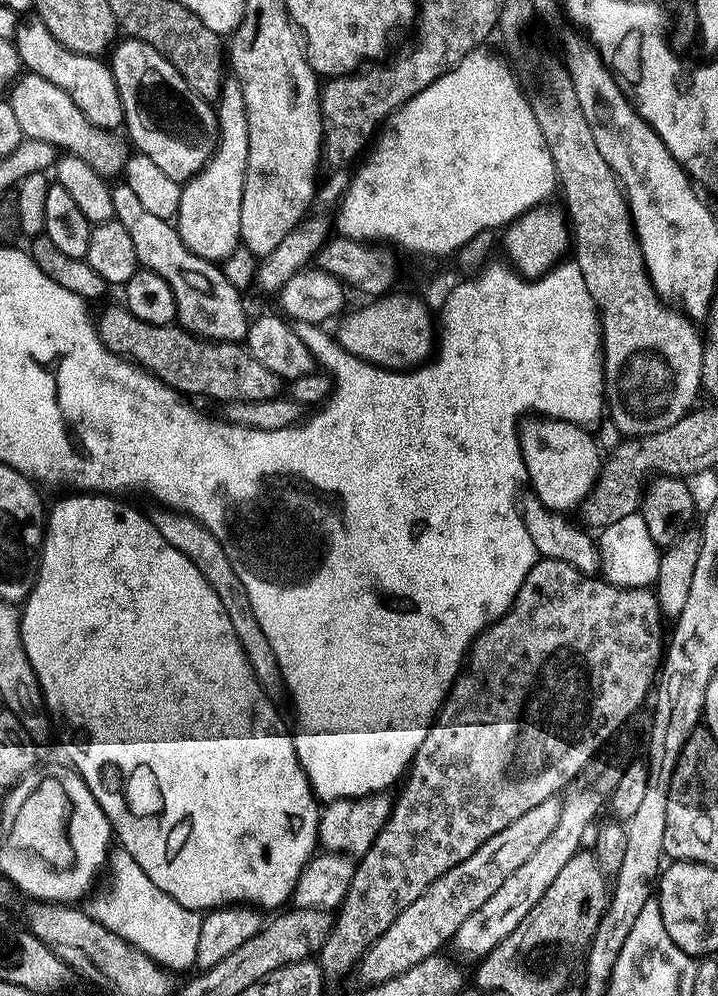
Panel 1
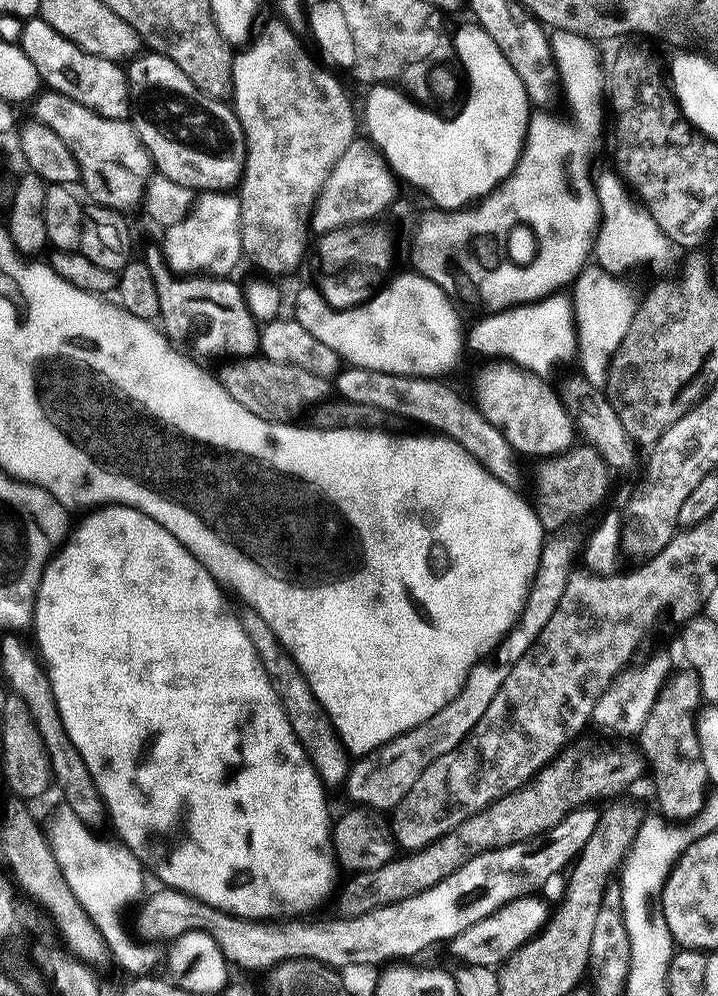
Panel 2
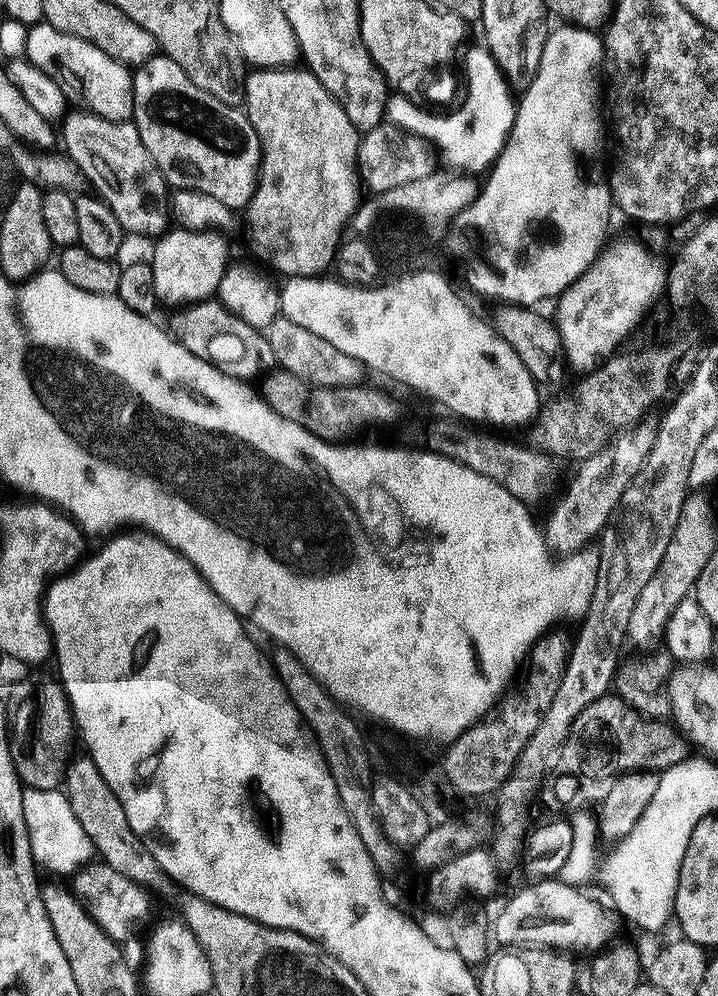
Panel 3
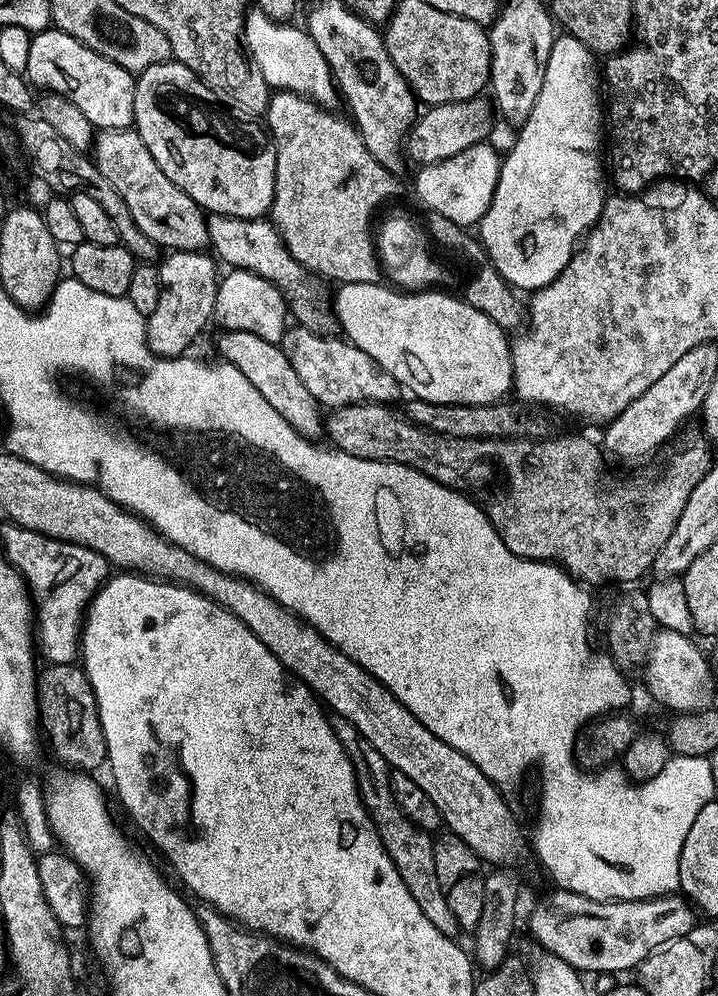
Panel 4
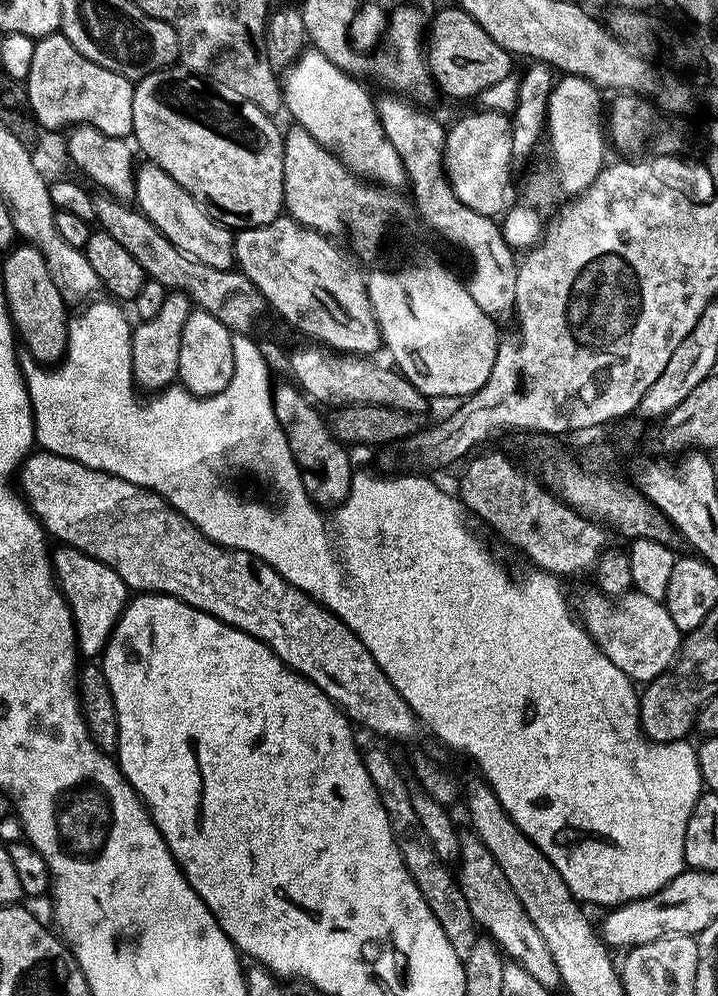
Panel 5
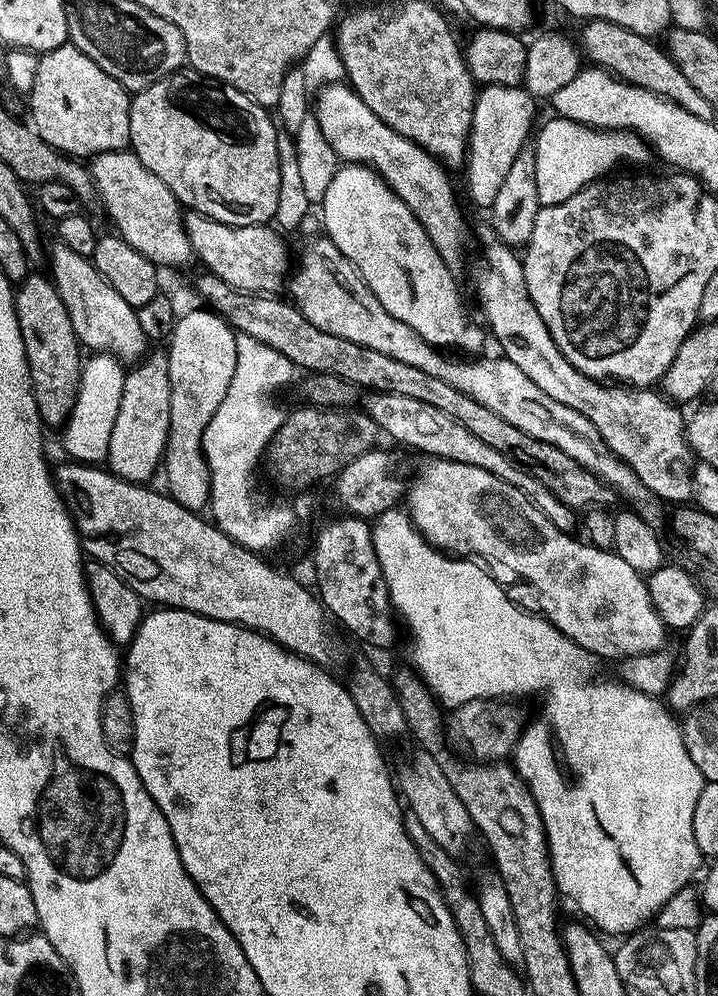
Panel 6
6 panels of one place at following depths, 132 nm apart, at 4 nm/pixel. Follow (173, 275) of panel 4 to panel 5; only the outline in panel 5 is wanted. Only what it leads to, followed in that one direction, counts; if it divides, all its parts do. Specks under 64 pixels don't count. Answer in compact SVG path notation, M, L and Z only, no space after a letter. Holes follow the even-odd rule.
M169 291L154 318L139 321L132 330L132 373L137 389L155 394L177 383L178 356L181 349L182 330L194 311L192 299L182 292Z

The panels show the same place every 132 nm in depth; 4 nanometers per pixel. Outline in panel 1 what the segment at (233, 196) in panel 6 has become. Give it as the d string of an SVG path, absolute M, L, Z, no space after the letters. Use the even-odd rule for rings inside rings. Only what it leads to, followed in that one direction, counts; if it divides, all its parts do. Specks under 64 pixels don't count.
M121 39L111 49L111 56L112 77L122 98L122 124L128 127L127 139L131 147L155 162L162 174L181 182L191 180L207 164L216 148L215 107L194 94L182 74L178 74L154 46L146 46L146 42Z

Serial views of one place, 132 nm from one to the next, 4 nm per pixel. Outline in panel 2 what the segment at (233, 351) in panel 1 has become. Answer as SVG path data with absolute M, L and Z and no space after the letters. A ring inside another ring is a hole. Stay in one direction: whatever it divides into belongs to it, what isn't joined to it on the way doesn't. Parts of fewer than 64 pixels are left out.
M259 354L228 358L225 361L218 373L219 384L226 390L226 394L230 394L230 398L234 398L234 402L246 406L250 414L264 420L284 422L292 418L299 408L306 410L329 399L329 381L318 374L310 374L310 370L302 370L302 366L274 362Z

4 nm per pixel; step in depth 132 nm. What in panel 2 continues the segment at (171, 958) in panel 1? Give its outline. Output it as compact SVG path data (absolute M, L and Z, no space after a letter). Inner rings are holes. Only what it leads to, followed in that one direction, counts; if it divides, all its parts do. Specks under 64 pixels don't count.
M60 806L57 812L50 813L46 823L48 845L66 878L66 886L74 890L74 898L78 898L94 926L98 926L111 959L116 959L128 971L125 973L151 973L159 960L161 963L161 949L159 952L155 943L145 942L135 935L132 937L124 925L124 908L130 907L144 892L145 869L136 855L119 839L103 840L92 832L95 831L82 823L67 806Z

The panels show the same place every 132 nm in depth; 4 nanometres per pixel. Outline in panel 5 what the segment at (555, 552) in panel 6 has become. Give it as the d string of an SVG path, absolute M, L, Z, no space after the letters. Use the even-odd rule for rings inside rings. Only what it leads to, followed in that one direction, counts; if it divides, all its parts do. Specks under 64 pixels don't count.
M589 586L580 596L580 601L575 601L575 611L578 613L578 619L584 625L590 638L594 638L596 645L626 674L633 682L647 682L658 678L663 672L668 671L676 661L676 653L680 650L682 643L682 633L678 626L674 626L674 618L664 609L661 601L654 598L646 598L646 594L632 590L619 597L618 602L613 597L606 596L595 587Z

